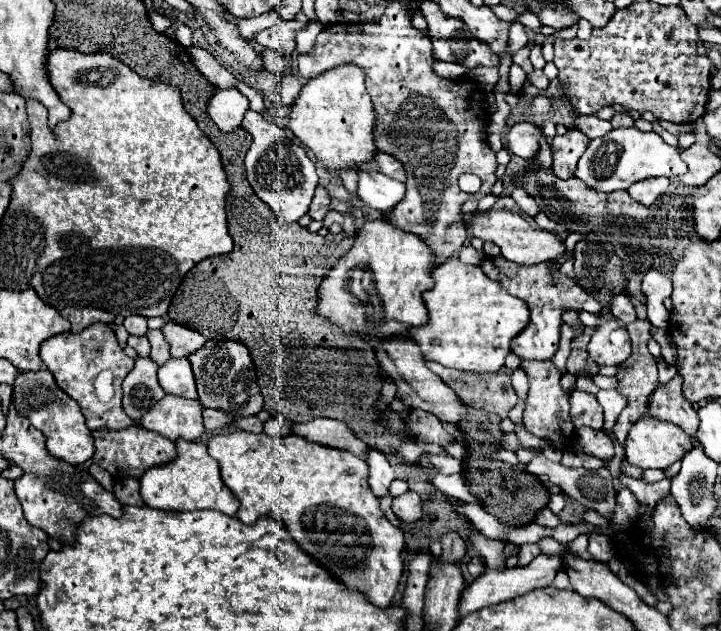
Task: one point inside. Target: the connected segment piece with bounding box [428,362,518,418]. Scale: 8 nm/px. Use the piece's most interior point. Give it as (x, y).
(494, 393)

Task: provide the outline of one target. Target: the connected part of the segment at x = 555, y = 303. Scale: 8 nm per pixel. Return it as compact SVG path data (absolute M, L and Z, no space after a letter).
M502 256L496 258L486 258L482 262L482 272L490 278L500 282L512 296L522 298L528 308L530 308L530 324L528 328L512 340L512 352L520 360L550 360L556 350L558 350L558 340L560 340L560 324L562 324L562 314L566 308L572 310L586 310L586 312L600 312L600 302L594 300L592 296L586 296L586 292L576 286L570 278L562 276L560 270L550 272L550 264L538 264L536 268L520 268L518 264L508 264Z

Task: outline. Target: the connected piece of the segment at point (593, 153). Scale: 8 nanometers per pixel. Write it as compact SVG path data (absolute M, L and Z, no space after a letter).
M638 128L610 130L604 138L590 140L586 152L580 156L574 176L580 178L588 188L598 192L628 190L634 182L652 176L680 176L688 168L674 146L668 146L656 132L640 132Z

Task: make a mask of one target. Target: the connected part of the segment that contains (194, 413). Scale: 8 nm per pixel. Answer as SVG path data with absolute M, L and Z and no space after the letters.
M164 396L140 418L140 426L154 430L168 440L198 440L204 434L202 404L198 400L184 400L180 396Z

